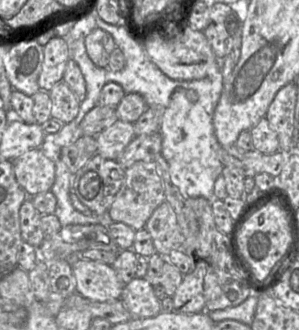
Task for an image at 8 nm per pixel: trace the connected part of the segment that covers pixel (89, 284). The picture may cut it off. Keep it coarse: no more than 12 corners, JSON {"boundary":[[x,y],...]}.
{"boundary":[[80,259],[76,293],[118,300],[124,283],[112,265]]}

